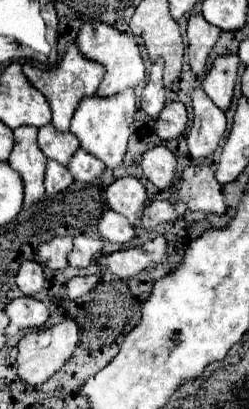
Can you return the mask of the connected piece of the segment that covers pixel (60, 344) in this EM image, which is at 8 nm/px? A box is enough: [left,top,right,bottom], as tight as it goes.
[18,319,80,385]

